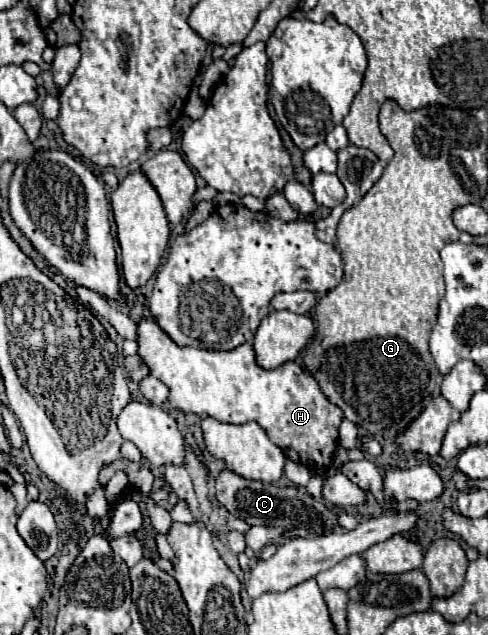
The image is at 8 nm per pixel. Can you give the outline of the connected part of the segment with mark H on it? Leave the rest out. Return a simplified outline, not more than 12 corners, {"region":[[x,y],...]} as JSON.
{"region":[[140,320],[172,408],[254,420],[288,460],[332,466],[344,414],[302,366],[180,348]]}

